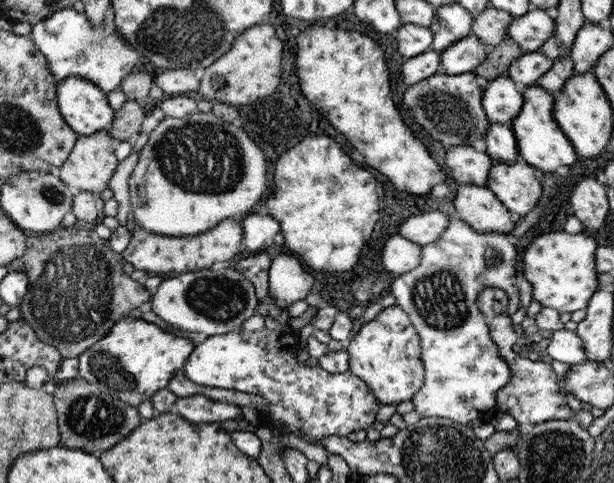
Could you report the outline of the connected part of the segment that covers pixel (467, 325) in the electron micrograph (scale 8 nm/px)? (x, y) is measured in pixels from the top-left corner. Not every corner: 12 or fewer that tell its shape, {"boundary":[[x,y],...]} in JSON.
{"boundary":[[451,216],[385,292],[419,337],[420,418],[491,422],[509,364],[477,308],[520,307],[505,235]]}

